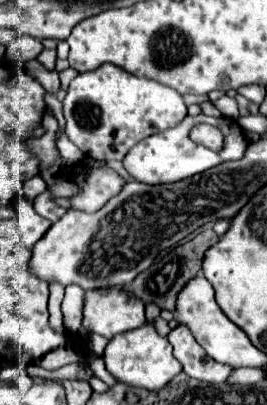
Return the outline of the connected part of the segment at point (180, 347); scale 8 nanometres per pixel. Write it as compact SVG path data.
M179 324L175 330L171 330L167 340L173 346L175 358L181 362L183 372L195 380L225 382L229 378L229 374L233 372L229 366L219 364L213 358L209 358L205 354L205 350L197 344L197 340L191 336L189 328L185 328L183 324Z

